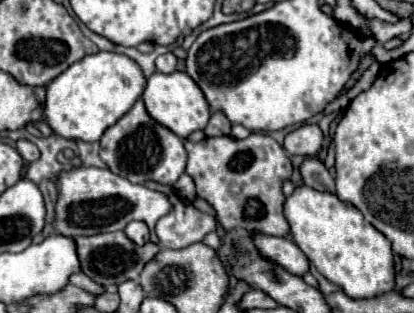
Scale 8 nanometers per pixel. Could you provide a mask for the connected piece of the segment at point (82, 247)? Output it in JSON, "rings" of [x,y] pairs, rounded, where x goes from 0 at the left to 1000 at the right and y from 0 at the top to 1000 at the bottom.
{"rings":[[[295,738],[242,744],[242,751],[222,751],[222,757],[184,757],[179,770],[184,770],[188,827],[193,827],[193,866],[251,917],[285,911],[309,891],[333,891],[348,847],[386,802],[386,789],[372,783],[367,770],[353,776],[348,789],[329,789]]]}

